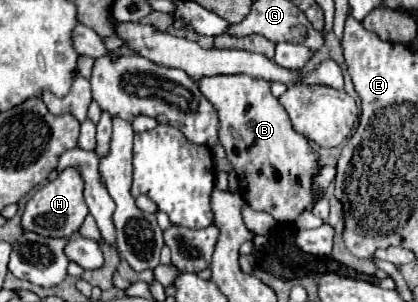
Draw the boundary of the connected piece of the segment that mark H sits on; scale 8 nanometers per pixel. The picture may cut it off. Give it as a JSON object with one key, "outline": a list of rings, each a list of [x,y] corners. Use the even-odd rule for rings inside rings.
{"outline":[[[68,167],[62,173],[58,173],[54,181],[46,183],[42,189],[34,193],[22,215],[22,225],[24,231],[34,231],[46,237],[70,237],[78,233],[86,215],[88,215],[88,207],[84,201],[84,179],[78,173],[78,169]]]}

